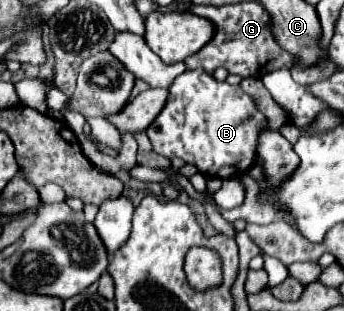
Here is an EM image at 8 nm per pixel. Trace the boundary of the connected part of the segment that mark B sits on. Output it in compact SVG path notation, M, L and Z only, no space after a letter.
M196 69L196 71L184 71L178 75L170 89L168 89L168 101L160 115L154 119L154 123L146 129L152 149L158 155L164 155L168 159L180 157L186 163L198 167L202 175L208 173L208 177L228 179L234 175L244 175L248 167L256 161L256 145L258 145L258 133L266 127L266 117L256 109L256 103L250 95L246 95L238 85L218 83L212 75Z

